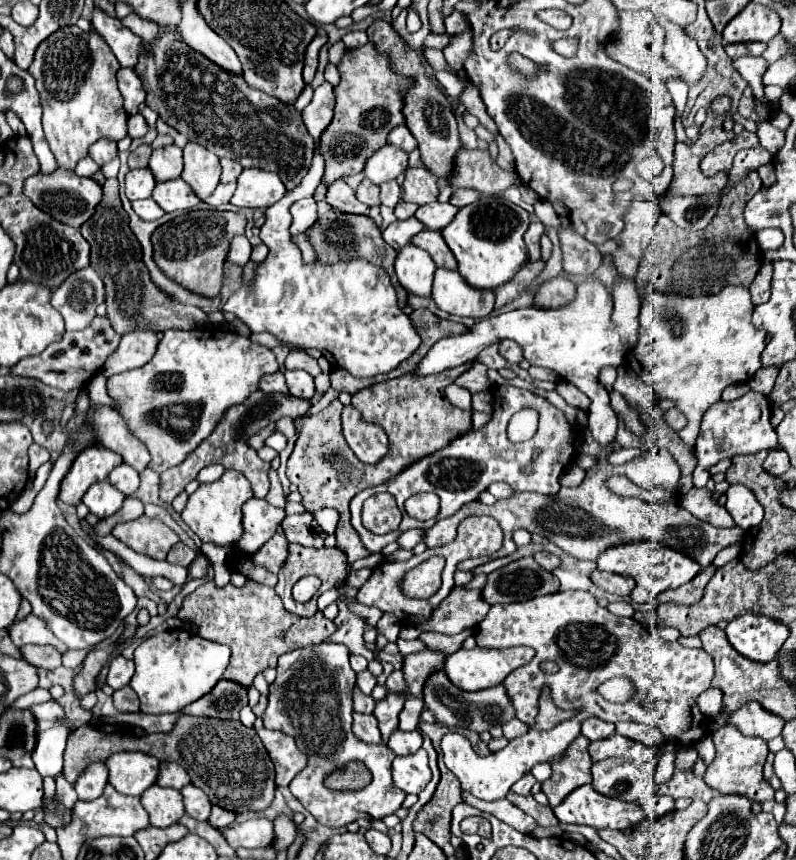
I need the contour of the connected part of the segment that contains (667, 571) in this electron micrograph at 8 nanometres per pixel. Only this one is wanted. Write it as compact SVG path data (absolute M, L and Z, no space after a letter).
M636 541L636 543L612 545L610 549L606 549L598 555L596 563L598 563L598 569L634 577L636 587L632 591L632 601L636 601L636 603L654 603L662 591L676 589L676 587L692 581L700 571L700 565L692 557L684 555L682 551L670 549L668 545L656 543L656 541Z

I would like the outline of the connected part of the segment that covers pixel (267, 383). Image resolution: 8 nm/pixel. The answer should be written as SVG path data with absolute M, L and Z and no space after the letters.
M278 371L274 375L268 375L262 383L262 391L264 393L280 393L280 395L290 395L288 387L286 387L286 381L284 381L284 375Z

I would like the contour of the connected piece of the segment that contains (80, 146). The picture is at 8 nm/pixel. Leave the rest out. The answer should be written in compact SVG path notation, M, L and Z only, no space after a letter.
M76 25L52 33L38 45L30 75L36 79L44 117L44 133L56 161L64 169L74 169L76 163L88 155L88 147L106 137L120 141L128 135L128 113L122 105L122 95L116 85L120 63L98 33L80 31Z

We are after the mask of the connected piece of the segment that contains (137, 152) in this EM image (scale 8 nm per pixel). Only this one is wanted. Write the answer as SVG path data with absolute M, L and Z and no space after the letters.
M148 144L140 145L138 149L134 149L134 151L130 153L130 159L128 159L128 165L130 165L130 169L148 167L152 150L152 147L150 147Z

